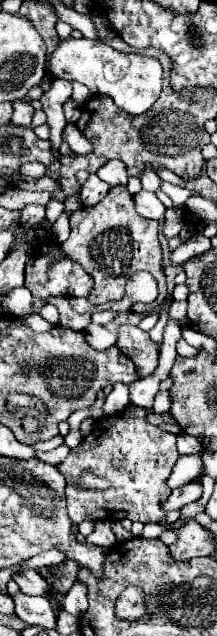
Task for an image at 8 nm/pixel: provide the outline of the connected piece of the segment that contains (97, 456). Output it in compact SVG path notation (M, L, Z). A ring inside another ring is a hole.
M134 404L125 408L124 414L110 418L102 418L95 423L94 430L74 448L68 458L58 466L58 470L66 478L66 500L68 500L68 516L72 524L80 524L82 520L138 520L142 524L160 522L164 518L164 510L160 510L160 502L168 498L170 488L166 486L166 478L172 472L172 466L178 460L176 436L158 430L148 424L146 412ZM128 458L128 476L114 476L114 462ZM84 472L92 472L100 478L110 480L110 488L106 490L88 490L80 488L78 478Z

